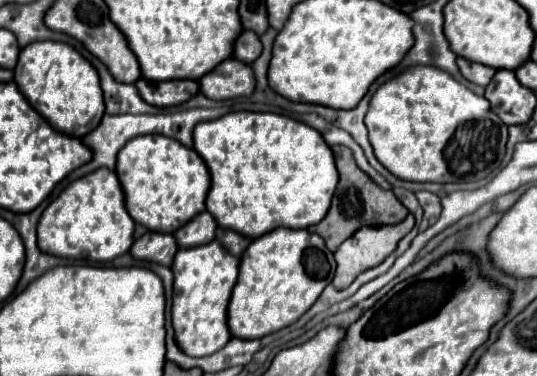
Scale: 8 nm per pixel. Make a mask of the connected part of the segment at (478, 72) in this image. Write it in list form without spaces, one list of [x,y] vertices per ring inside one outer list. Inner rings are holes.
[[[458,57],[456,63],[458,63],[458,67],[460,67],[460,73],[462,73],[468,81],[472,81],[472,83],[476,83],[476,85],[484,85],[484,87],[486,87],[486,85],[490,83],[492,75],[496,73],[492,67],[482,65],[482,63],[472,63],[472,61],[464,59],[464,57]]]

